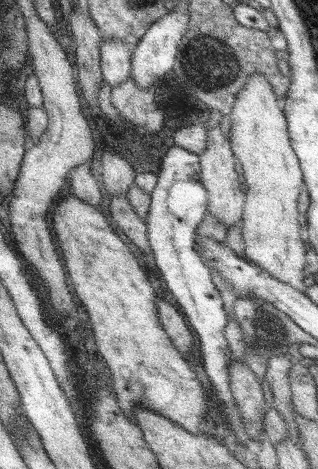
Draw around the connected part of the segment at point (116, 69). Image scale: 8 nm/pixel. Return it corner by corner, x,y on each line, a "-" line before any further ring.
109,39
100,48
102,80
115,88
128,79
131,72
133,46
119,39

